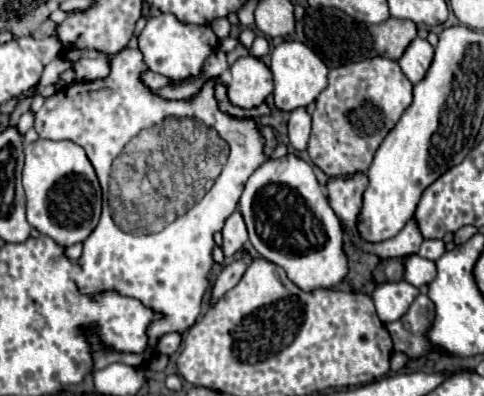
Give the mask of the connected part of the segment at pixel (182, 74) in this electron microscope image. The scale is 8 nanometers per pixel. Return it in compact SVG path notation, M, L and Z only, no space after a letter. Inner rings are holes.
M160 14L150 18L146 28L140 32L138 48L142 50L144 62L152 72L166 74L176 82L200 72L202 62L218 48L218 38L210 26L182 24L172 14Z

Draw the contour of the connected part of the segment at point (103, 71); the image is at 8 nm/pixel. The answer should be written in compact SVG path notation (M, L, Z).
M84 58L84 68L78 68L78 80L96 80L96 78L104 78L108 74L108 60L106 58Z

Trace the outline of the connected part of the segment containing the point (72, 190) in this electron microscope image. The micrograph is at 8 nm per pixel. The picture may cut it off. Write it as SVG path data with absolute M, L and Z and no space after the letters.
M38 138L32 144L26 144L26 166L24 166L24 190L26 190L26 200L28 200L28 222L40 232L50 238L54 238L62 246L72 246L76 242L84 242L92 230L98 224L100 218L100 208L102 208L102 192L100 184L96 180L94 168L84 152L82 146L70 142L70 140L44 140Z

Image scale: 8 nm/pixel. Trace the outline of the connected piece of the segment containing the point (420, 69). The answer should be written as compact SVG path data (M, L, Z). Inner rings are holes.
M414 38L410 42L410 46L406 48L406 52L402 54L402 58L398 60L402 72L406 74L406 78L416 84L424 78L430 62L434 56L434 48L428 44L428 40L424 38Z

